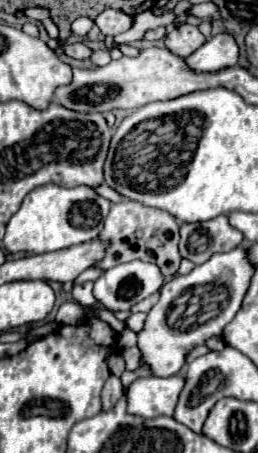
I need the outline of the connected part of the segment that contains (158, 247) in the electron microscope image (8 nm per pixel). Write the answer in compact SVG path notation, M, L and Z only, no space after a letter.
M123 200L117 204L111 204L111 210L105 218L105 226L99 232L97 240L105 242L105 256L95 262L95 268L101 270L109 270L117 264L123 262L131 262L131 260L143 260L143 262L151 262L157 264L161 274L165 278L173 278L179 270L179 222L173 220L173 216L165 216L165 212L157 212L155 208L145 208L143 204L131 202L131 200Z

